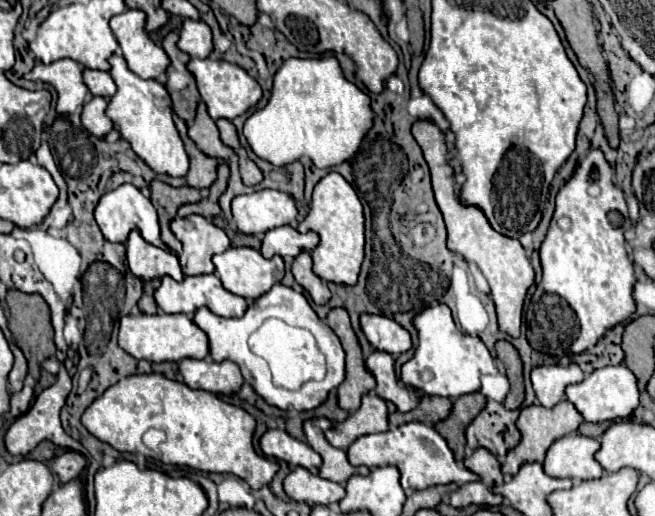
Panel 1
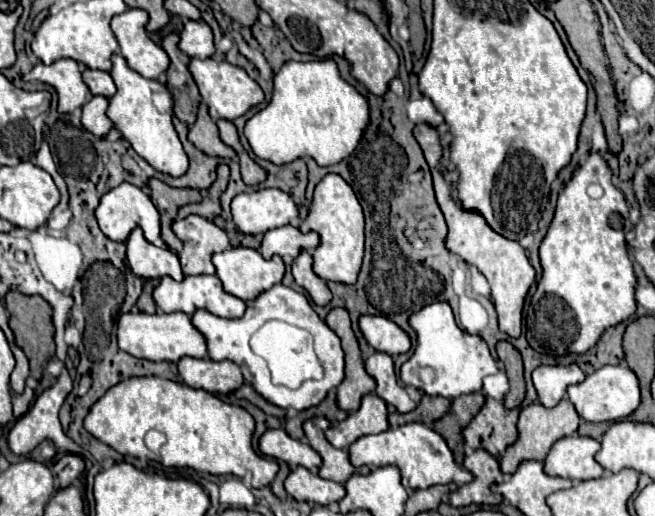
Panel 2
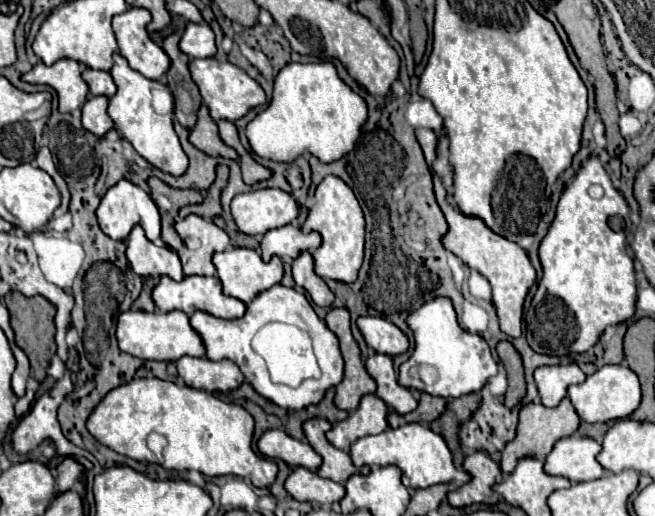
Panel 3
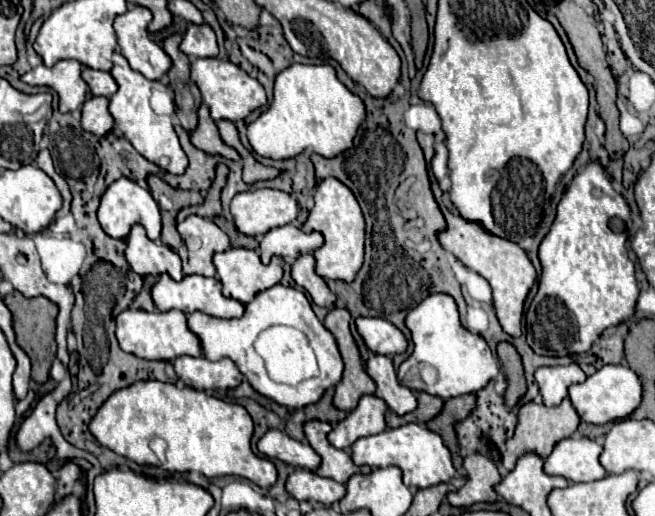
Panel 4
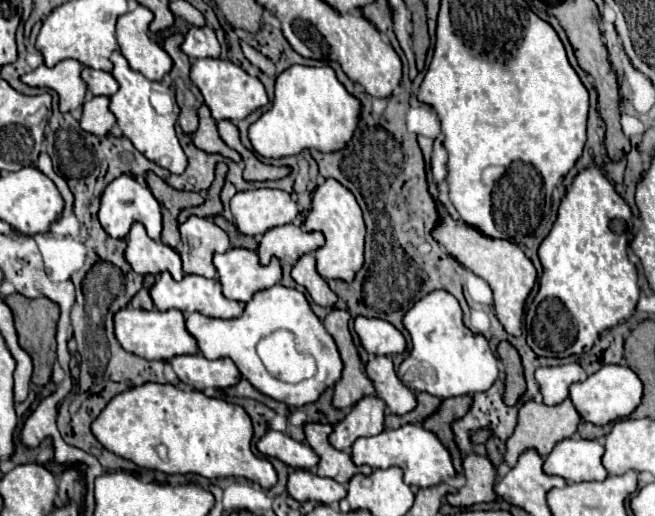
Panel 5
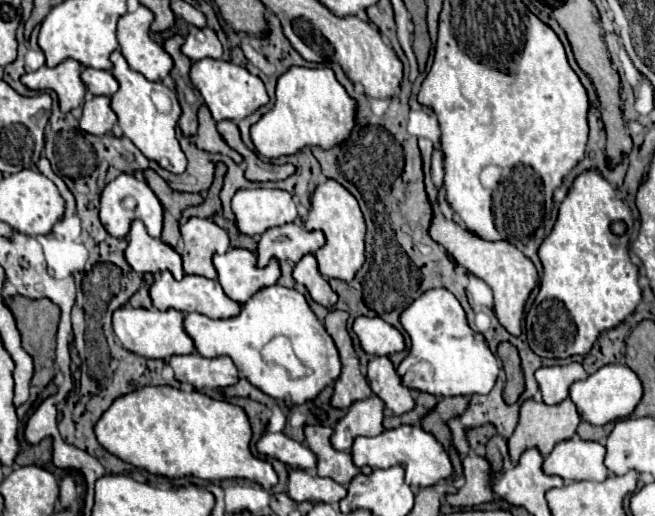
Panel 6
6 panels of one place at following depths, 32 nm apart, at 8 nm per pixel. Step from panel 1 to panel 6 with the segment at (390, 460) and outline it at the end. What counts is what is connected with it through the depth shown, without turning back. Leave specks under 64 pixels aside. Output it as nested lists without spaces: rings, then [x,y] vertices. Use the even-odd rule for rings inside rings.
[[[400,426],[394,430],[384,430],[378,436],[372,438],[356,438],[352,446],[352,460],[354,464],[360,466],[370,466],[370,468],[390,468],[390,466],[402,466],[406,470],[406,482],[412,488],[426,488],[434,486],[440,480],[446,480],[454,474],[452,462],[442,448],[442,444],[422,426]]]

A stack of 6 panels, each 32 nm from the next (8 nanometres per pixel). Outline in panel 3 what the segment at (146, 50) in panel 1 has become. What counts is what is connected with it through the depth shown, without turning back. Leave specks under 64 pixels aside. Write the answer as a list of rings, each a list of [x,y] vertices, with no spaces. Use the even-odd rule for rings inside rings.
[[[130,8],[124,14],[114,16],[112,28],[120,46],[120,54],[128,60],[130,68],[150,80],[158,80],[168,70],[170,60],[168,54],[150,40],[146,32],[148,22],[148,10]]]

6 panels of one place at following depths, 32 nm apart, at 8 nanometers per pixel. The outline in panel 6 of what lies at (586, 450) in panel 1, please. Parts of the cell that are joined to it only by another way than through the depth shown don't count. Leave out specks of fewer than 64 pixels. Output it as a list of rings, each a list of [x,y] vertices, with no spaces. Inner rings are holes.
[[[572,436],[556,444],[556,448],[544,460],[544,472],[560,476],[564,482],[602,482],[608,478],[604,454],[606,448],[600,442],[590,442],[582,440],[580,436]]]

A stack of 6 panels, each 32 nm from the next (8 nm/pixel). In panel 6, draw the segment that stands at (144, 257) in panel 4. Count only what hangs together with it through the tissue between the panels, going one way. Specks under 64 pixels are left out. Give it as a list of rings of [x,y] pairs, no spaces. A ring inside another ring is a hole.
[[[134,220],[128,232],[126,262],[132,266],[134,272],[140,272],[140,274],[146,274],[146,272],[156,274],[156,272],[170,270],[176,280],[184,276],[180,254],[168,244],[164,244],[162,240],[150,238],[140,220]]]

